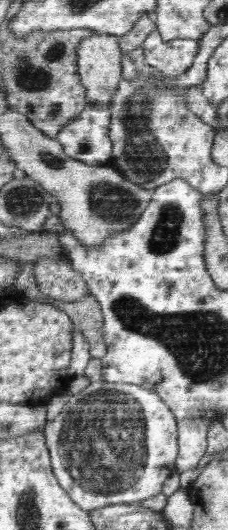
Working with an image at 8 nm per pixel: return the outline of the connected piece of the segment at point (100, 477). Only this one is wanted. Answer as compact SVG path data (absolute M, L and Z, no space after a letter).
M100 378L100 380L91 381L81 392L70 395L61 413L54 420L44 426L45 445L50 453L52 473L60 483L60 487L68 493L72 501L82 510L90 512L97 508L104 508L114 504L133 504L142 500L150 499L162 492L162 486L166 480L174 474L176 470L176 460L178 454L178 425L174 413L163 403L155 392L144 388L138 384L110 383Z

